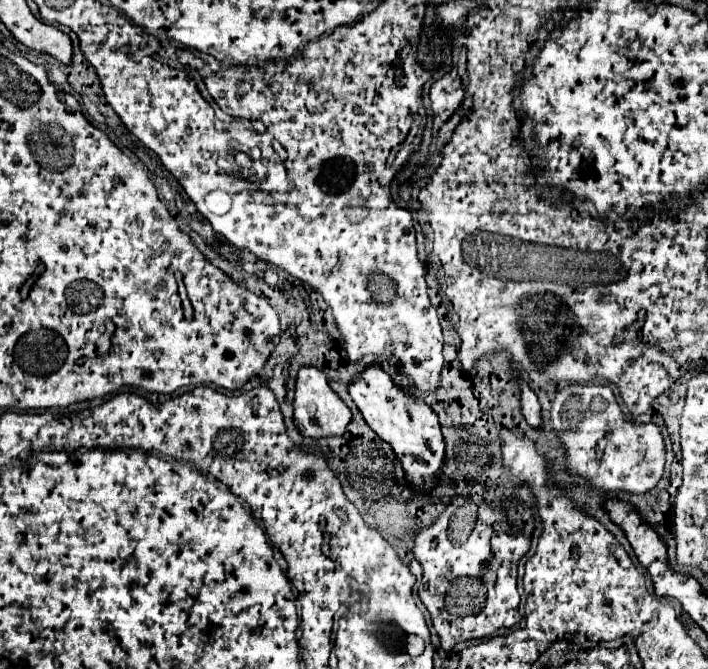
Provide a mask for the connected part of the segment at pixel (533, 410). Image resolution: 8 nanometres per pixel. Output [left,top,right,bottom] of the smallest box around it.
[520,383,540,425]

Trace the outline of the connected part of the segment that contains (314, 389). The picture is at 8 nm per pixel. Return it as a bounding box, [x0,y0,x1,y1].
[294,367,352,439]

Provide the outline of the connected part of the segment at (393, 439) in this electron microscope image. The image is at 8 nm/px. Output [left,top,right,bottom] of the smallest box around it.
[350,365,446,495]

